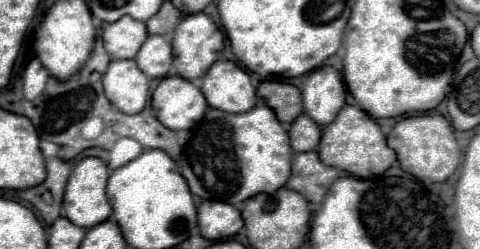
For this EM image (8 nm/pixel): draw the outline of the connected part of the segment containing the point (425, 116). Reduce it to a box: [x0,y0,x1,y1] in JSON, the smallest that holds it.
[387,110,461,182]

